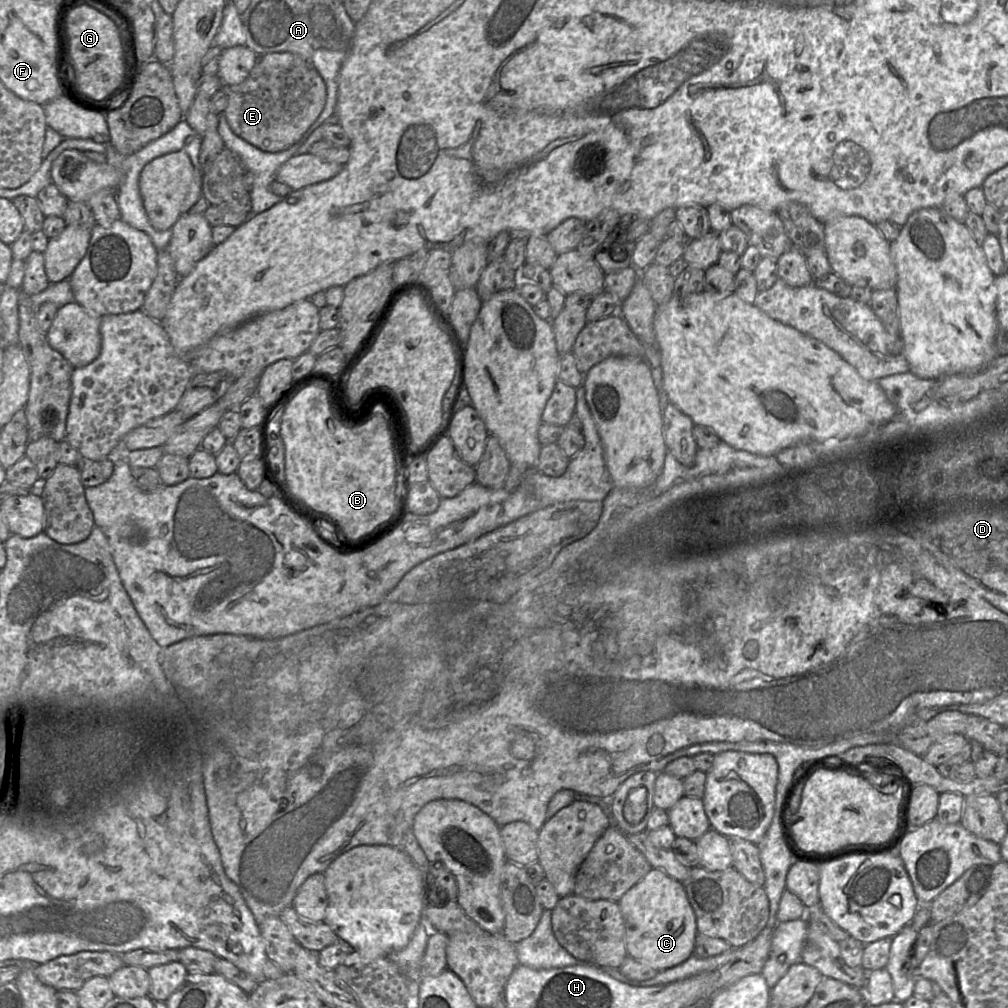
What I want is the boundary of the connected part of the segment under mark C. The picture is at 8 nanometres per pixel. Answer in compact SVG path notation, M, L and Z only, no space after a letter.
M652 868L618 901L625 923L627 955L660 972L673 968L693 955L698 934L696 916L683 883Z

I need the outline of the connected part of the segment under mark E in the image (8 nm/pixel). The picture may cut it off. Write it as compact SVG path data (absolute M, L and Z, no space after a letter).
M259 56L243 82L222 88L227 95L227 106L223 114L230 129L238 137L265 152L281 152L297 143L319 117L326 103L325 82L314 67L309 65L308 68L294 68L286 77L269 77L263 71Z

